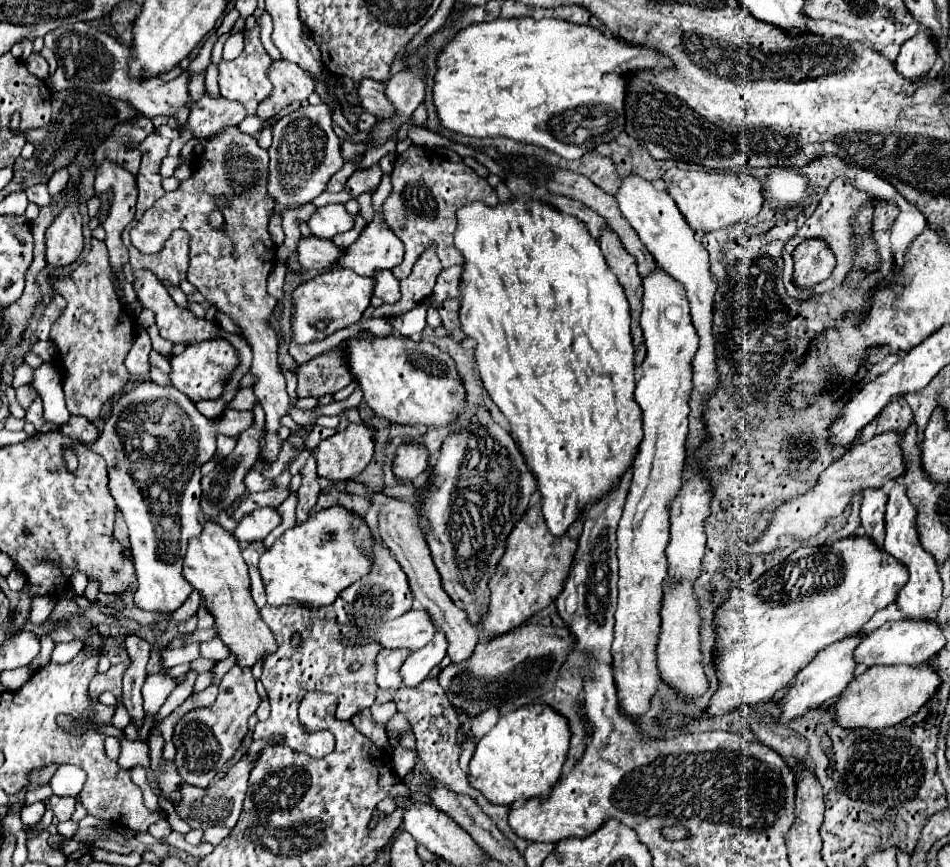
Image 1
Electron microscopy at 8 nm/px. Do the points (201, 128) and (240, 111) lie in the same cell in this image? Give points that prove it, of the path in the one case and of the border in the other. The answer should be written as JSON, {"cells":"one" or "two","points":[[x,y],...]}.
{"cells":"one","points":[[207,127]]}

